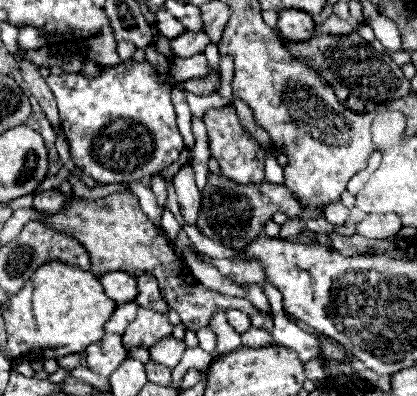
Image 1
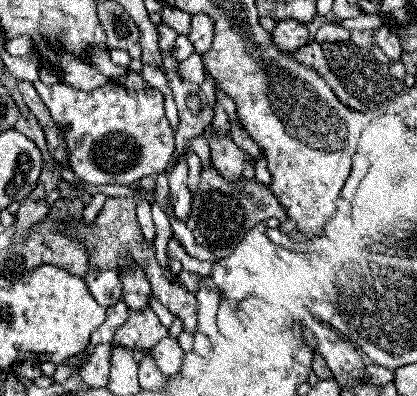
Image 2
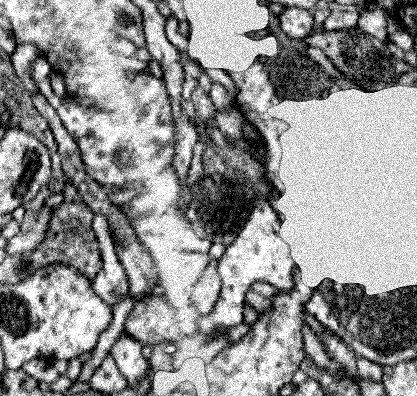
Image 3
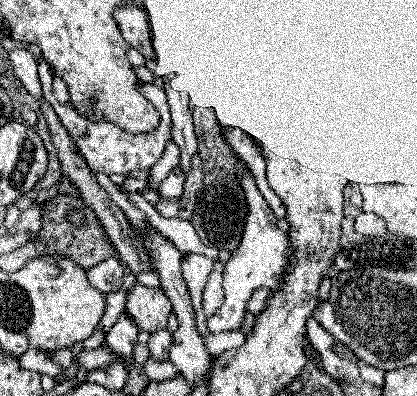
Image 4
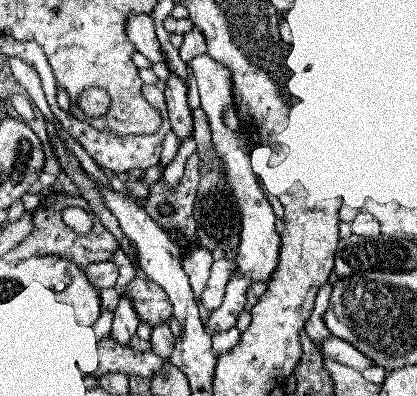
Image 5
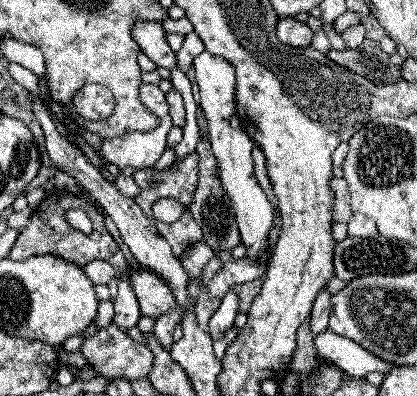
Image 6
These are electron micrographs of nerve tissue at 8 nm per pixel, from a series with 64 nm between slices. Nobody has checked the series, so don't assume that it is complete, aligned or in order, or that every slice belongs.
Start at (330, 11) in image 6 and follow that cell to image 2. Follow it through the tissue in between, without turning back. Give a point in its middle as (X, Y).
(324, 5)

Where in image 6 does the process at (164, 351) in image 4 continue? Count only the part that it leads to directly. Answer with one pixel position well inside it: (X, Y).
(164, 329)

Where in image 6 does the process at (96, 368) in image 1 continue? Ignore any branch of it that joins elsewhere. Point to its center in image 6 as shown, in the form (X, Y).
(120, 390)

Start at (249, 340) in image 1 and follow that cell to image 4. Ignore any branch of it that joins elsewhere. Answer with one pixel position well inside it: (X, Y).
(218, 344)

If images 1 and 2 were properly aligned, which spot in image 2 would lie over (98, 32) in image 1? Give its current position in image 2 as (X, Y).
(91, 38)

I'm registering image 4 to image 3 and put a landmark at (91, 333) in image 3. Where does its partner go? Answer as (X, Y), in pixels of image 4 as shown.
(89, 325)

